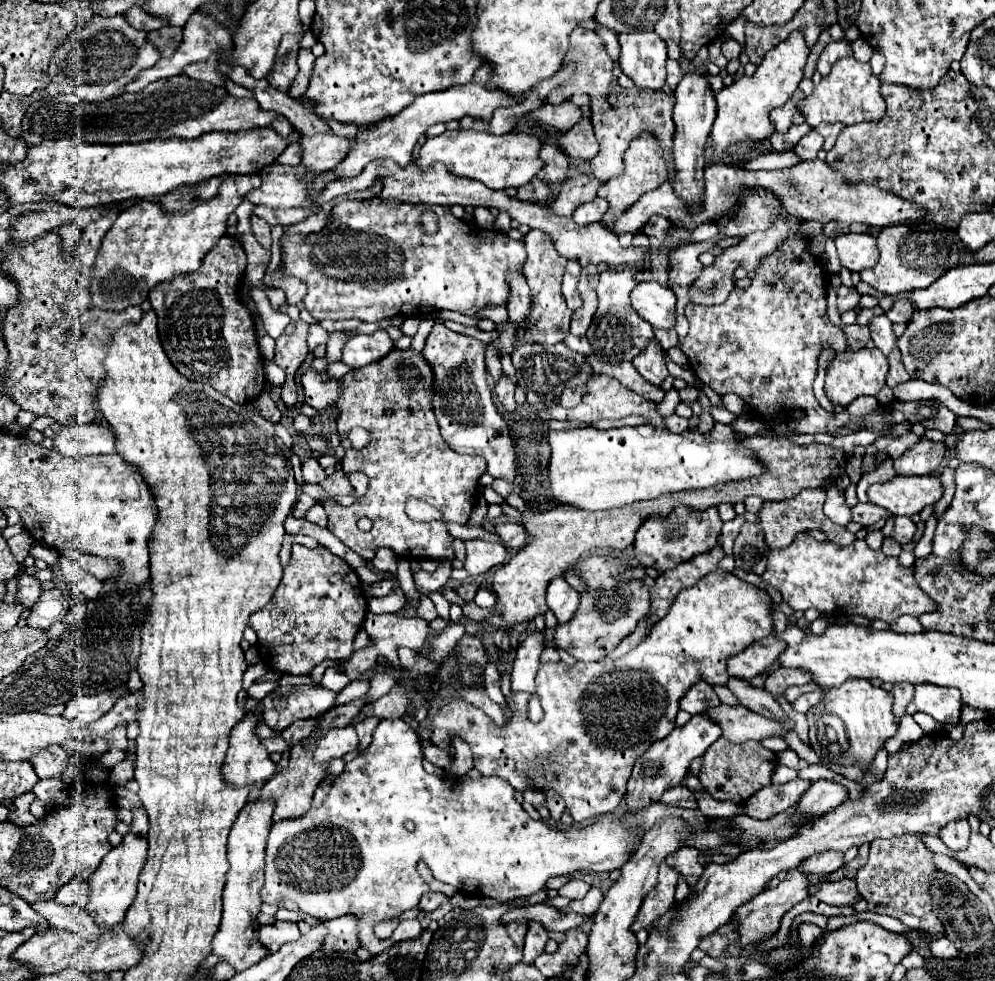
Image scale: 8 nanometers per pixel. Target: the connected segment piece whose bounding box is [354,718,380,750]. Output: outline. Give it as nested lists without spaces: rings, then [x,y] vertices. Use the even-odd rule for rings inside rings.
[[[366,718],[366,720],[362,720],[360,724],[356,724],[354,728],[356,728],[356,732],[358,732],[358,738],[360,738],[360,746],[358,746],[358,750],[366,750],[368,746],[370,746],[370,740],[372,740],[372,732],[374,732],[374,728],[378,726],[378,718]]]

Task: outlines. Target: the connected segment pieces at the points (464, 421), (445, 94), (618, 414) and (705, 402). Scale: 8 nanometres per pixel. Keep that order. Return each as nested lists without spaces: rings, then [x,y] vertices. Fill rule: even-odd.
[[[436,322],[426,338],[422,354],[434,372],[432,408],[442,438],[458,454],[482,454],[488,464],[488,472],[494,478],[514,480],[514,446],[510,440],[508,424],[496,410],[492,402],[492,392],[486,382],[484,344],[476,338],[448,330],[442,322]]]
[[[482,64],[476,70],[472,82],[462,84],[462,86],[452,86],[442,92],[422,94],[410,106],[406,106],[400,114],[388,116],[388,118],[372,124],[372,130],[358,130],[356,138],[360,138],[360,142],[356,142],[356,146],[352,146],[352,154],[348,154],[348,158],[344,158],[344,162],[340,162],[340,166],[336,166],[336,170],[326,170],[324,174],[320,174],[320,178],[316,178],[316,190],[324,190],[324,186],[328,186],[328,182],[332,182],[332,178],[354,178],[356,174],[360,174],[364,170],[364,166],[368,162],[372,162],[376,158],[390,158],[398,166],[408,166],[408,162],[412,160],[412,148],[416,146],[416,140],[432,124],[438,124],[438,122],[446,124],[450,120],[460,120],[464,116],[474,116],[474,118],[488,122],[496,108],[512,106],[522,100],[522,98],[508,98],[504,92],[498,92],[498,90],[486,90],[484,78],[490,76],[488,70],[490,68]]]
[[[598,374],[596,378],[592,378],[592,382],[588,382],[588,394],[584,396],[584,400],[576,406],[576,408],[564,408],[564,406],[550,406],[550,408],[542,408],[538,412],[538,416],[542,420],[578,420],[578,422],[586,422],[586,424],[594,424],[602,418],[624,418],[630,414],[640,414],[646,416],[648,422],[656,428],[666,428],[664,426],[664,418],[656,412],[654,402],[644,400],[642,396],[638,396],[636,392],[628,390],[626,386],[622,386],[616,378],[608,376],[608,374]]]
[[[700,390],[698,402],[702,404],[702,414],[700,414],[700,424],[698,424],[698,428],[700,428],[700,432],[702,432],[702,430],[704,430],[704,432],[710,432],[712,426],[714,426],[714,418],[712,418],[712,414],[710,414],[712,404],[710,404],[708,396],[704,394],[704,390]]]

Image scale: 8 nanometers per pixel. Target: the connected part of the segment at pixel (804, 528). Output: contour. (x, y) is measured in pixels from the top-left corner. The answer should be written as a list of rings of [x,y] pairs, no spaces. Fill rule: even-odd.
[[[820,488],[820,490],[802,490],[798,496],[790,498],[790,500],[782,500],[782,502],[766,502],[764,508],[758,512],[760,516],[760,526],[764,530],[764,536],[766,536],[766,542],[770,548],[784,548],[784,546],[790,546],[794,542],[794,536],[796,534],[802,534],[802,532],[812,532],[812,530],[820,530],[826,534],[828,542],[834,542],[834,544],[842,544],[842,546],[848,546],[856,540],[856,536],[852,532],[848,532],[846,528],[840,528],[836,526],[834,522],[830,522],[824,512],[822,512],[822,506],[824,506],[824,500],[826,500],[826,492]]]

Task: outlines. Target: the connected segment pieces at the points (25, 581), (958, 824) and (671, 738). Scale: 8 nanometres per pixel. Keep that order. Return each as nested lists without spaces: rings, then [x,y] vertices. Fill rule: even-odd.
[[[28,574],[18,576],[18,592],[14,598],[18,604],[22,604],[24,608],[30,608],[38,600],[40,594],[42,594],[42,590],[40,590],[40,582],[36,578],[32,578]]]
[[[956,820],[950,822],[942,832],[940,838],[950,850],[966,850],[968,848],[968,836],[970,836],[970,826],[968,820]]]
[[[698,714],[692,716],[692,720],[682,726],[672,730],[666,738],[660,742],[654,742],[644,756],[636,760],[636,766],[632,770],[632,778],[628,780],[628,792],[626,792],[626,806],[628,810],[642,810],[644,806],[650,806],[652,802],[658,802],[660,796],[672,788],[682,784],[684,776],[688,774],[690,762],[698,756],[704,756],[708,746],[720,738],[720,726],[714,724],[710,718]]]

